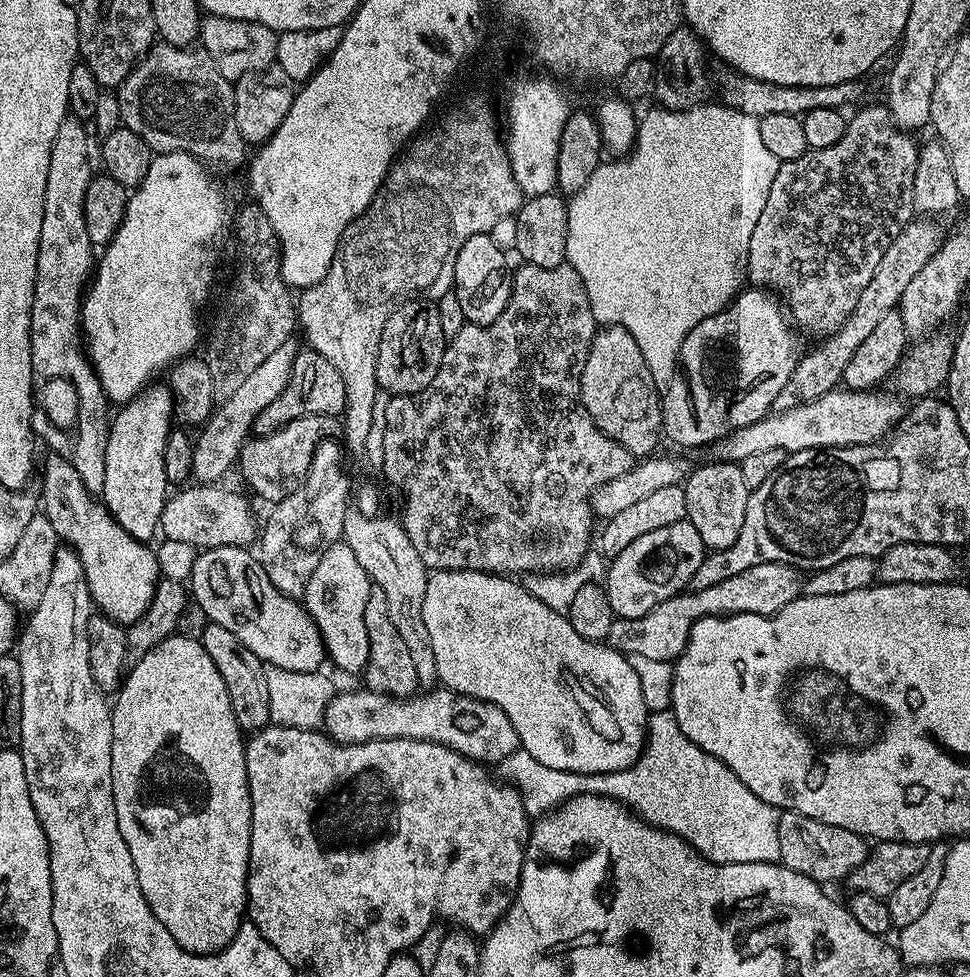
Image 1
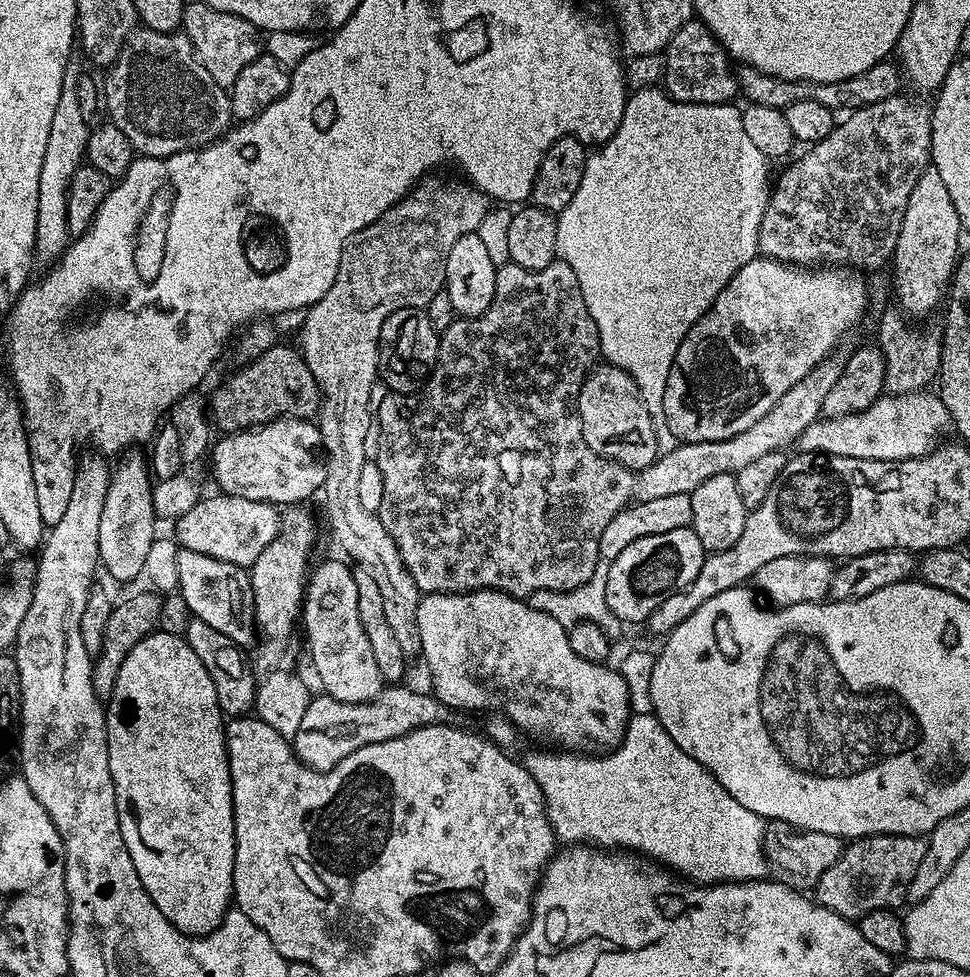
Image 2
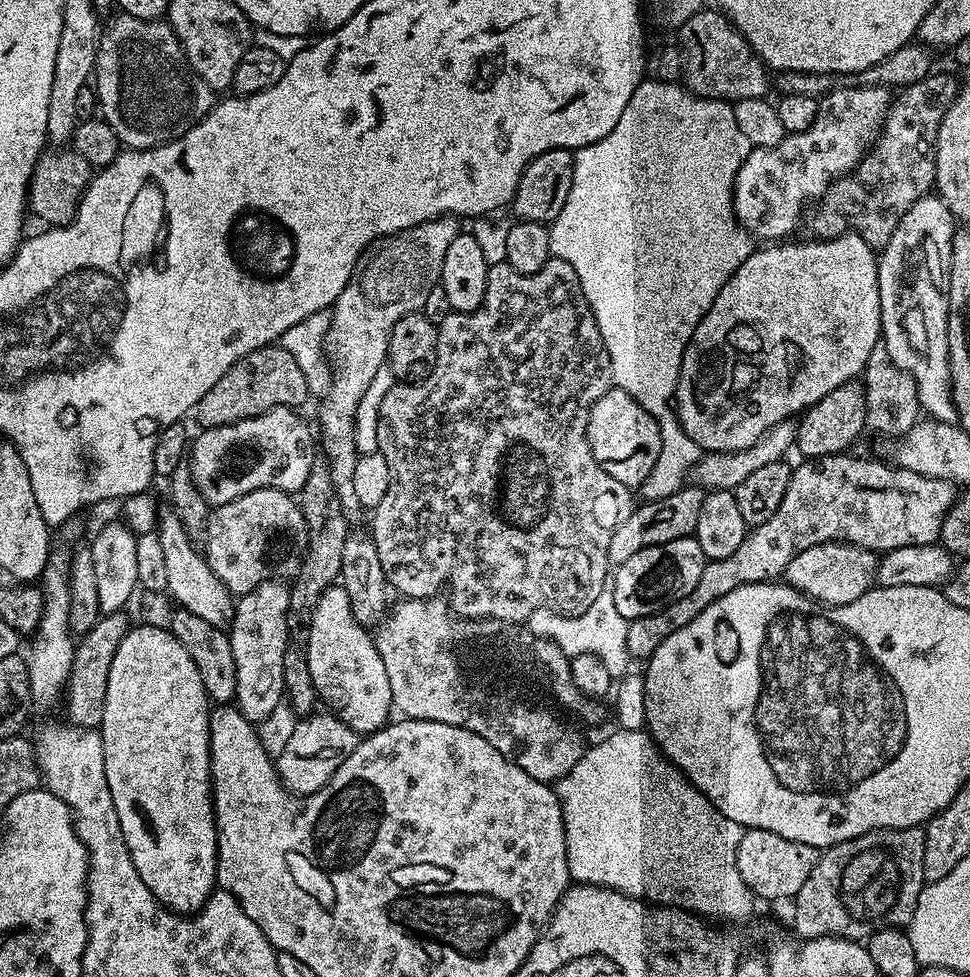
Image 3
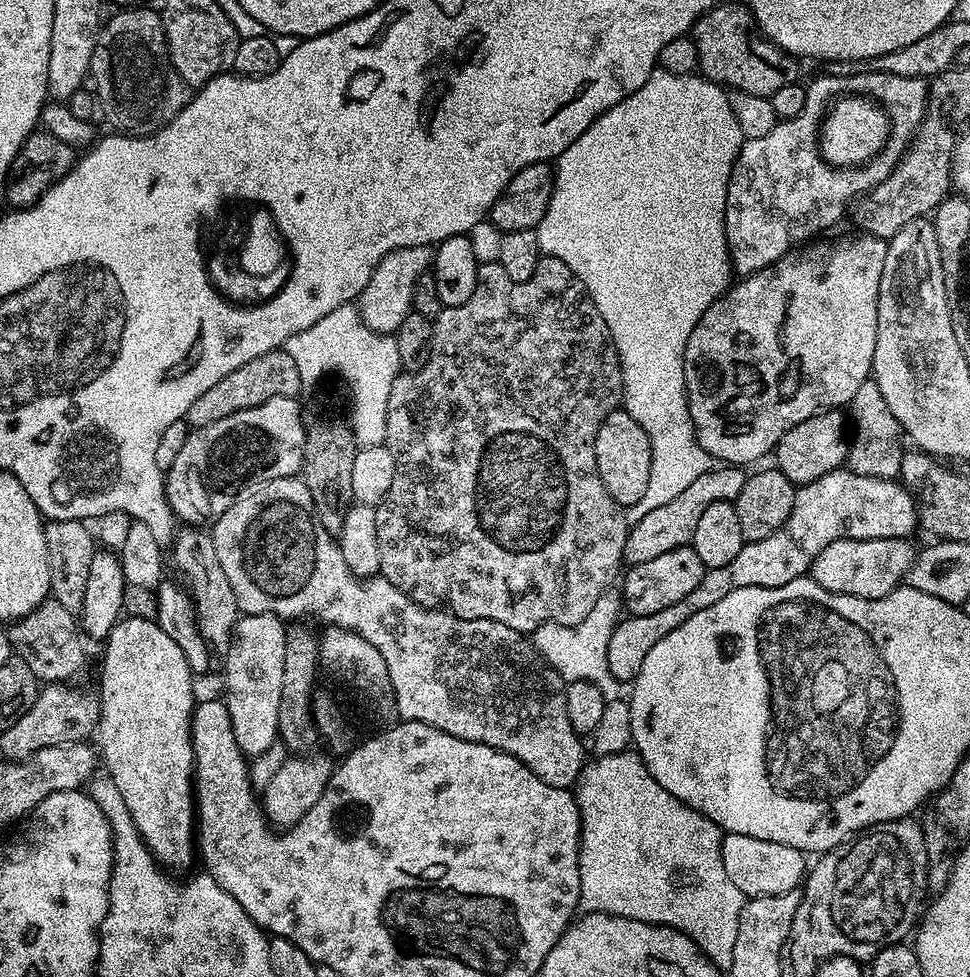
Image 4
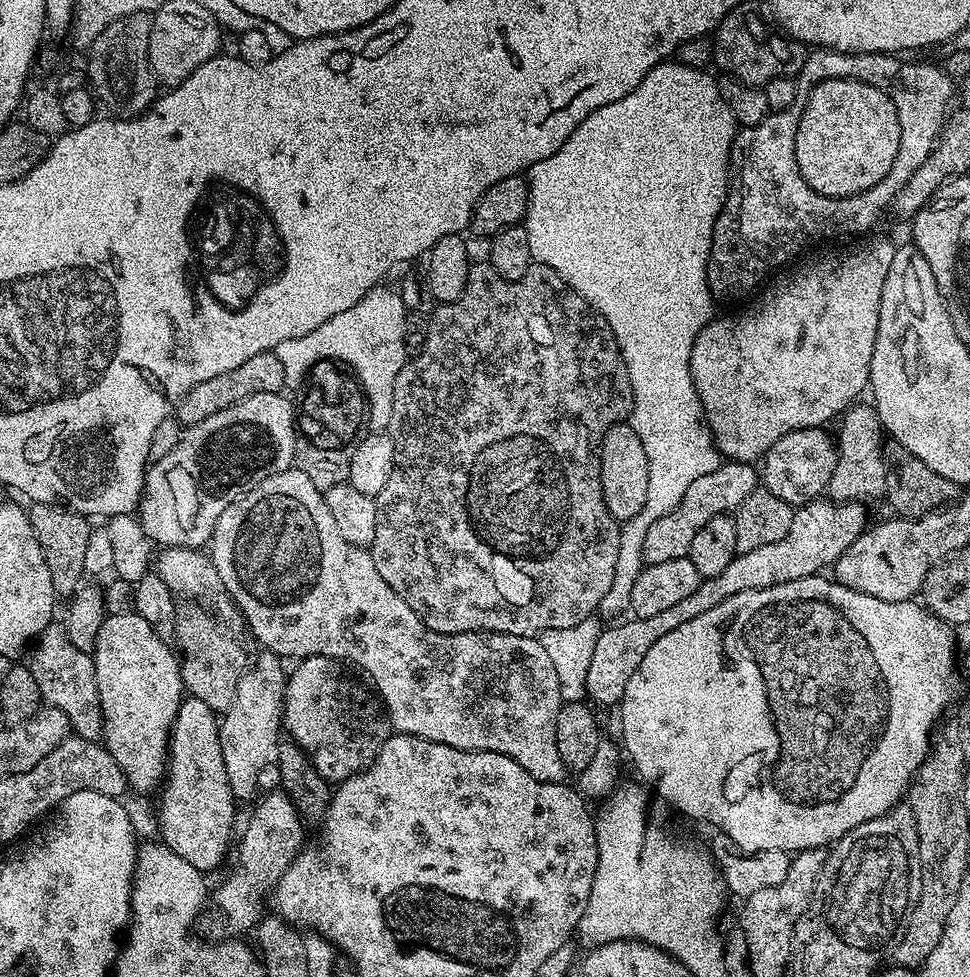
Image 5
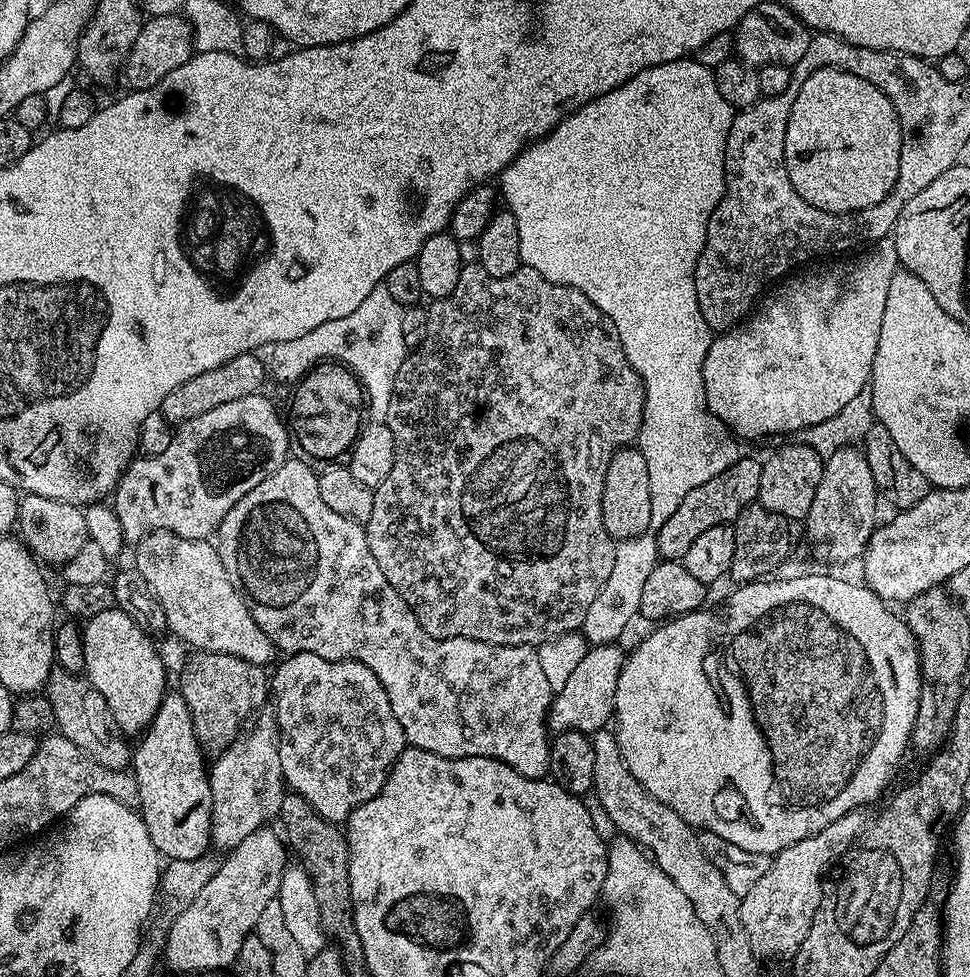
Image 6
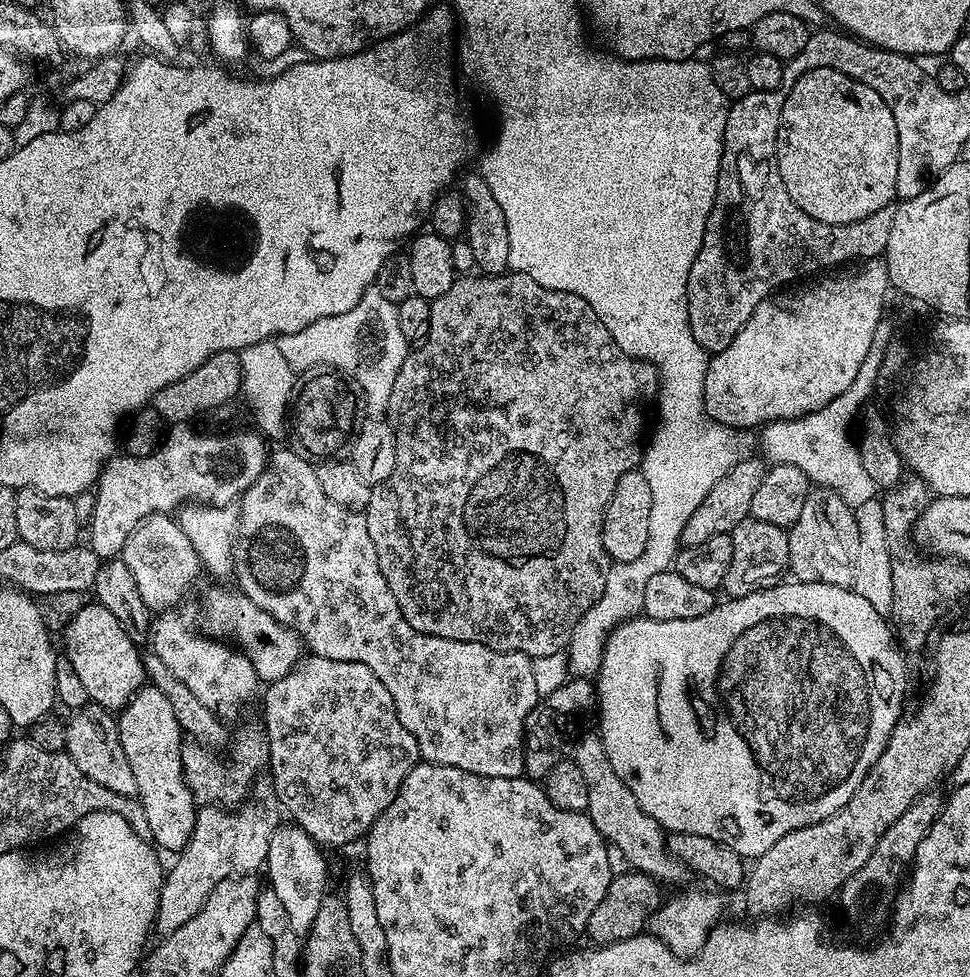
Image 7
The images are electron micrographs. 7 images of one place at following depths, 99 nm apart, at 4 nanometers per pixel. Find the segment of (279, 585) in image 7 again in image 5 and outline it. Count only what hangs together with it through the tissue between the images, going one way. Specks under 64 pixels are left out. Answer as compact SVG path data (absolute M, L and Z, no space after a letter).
M299 466L287 468L284 472L274 474L266 478L254 490L250 490L242 498L238 498L218 518L218 522L212 531L210 541L210 557L217 570L217 581L224 583L226 591L232 595L231 603L242 613L243 623L256 635L256 640L261 649L273 652L281 658L293 656L293 661L299 662L306 656L328 656L331 660L345 662L349 660L357 664L362 671L368 672L370 679L376 683L375 691L382 701L382 707L390 721L391 727L396 732L405 732L418 738L426 738L430 742L442 742L442 746L454 746L454 750L470 750L471 752L493 752L494 754L506 754L514 758L534 778L538 778L547 784L555 784L563 781L566 769L562 760L562 754L558 752L558 738L556 727L558 726L558 714L560 713L560 683L558 682L558 670L554 670L554 662L550 662L550 654L546 654L546 646L542 646L539 639L534 636L519 636L518 634L506 634L505 632L463 632L462 634L438 634L430 630L406 606L406 602L394 589L385 582L382 574L374 570L371 551L356 548L346 538L342 538L338 530L338 522L330 514L330 506L326 506L322 490L310 482L310 478Z

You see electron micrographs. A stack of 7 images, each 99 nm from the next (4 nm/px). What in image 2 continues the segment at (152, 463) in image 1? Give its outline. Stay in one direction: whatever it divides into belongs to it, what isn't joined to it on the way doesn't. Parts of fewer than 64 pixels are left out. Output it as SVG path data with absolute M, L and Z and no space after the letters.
M128 456L117 468L115 465L102 506L102 518L98 522L98 550L103 571L105 568L116 580L132 580L145 571L146 556L158 537L153 489L154 477L145 457L143 460L140 456Z

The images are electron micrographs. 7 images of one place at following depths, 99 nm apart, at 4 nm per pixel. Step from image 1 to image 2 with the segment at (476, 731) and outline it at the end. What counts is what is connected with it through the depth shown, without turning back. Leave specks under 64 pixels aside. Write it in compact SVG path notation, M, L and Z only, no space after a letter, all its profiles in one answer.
M385 686L380 689L380 693L374 699L365 704L338 702L327 694L313 695L312 701L306 706L306 715L298 725L295 736L290 740L297 759L305 767L312 768L315 772L325 772L338 766L338 762L342 762L342 758L350 758L350 754L354 754L354 750L362 750L362 746L370 746L374 742L386 742L390 738L402 738L402 734L410 734L416 728L438 724L445 719L446 709L435 695L429 694L427 691L425 691L426 693L411 692L408 688L400 687L404 686Z

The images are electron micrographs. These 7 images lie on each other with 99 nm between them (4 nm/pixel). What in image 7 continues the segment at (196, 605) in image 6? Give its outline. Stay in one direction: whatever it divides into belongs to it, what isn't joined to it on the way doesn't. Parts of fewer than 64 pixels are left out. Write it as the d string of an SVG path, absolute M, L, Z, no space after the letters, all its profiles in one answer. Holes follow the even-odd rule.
M162 512L146 517L131 532L120 558L129 567L142 600L152 612L169 611L177 607L204 568L200 555L179 523L171 515ZM226 590L214 591L206 602L205 629L217 639L235 642L237 649L250 658L259 681L269 684L285 677L300 662L304 650L299 636L291 628L277 622L258 606L254 606L243 593Z

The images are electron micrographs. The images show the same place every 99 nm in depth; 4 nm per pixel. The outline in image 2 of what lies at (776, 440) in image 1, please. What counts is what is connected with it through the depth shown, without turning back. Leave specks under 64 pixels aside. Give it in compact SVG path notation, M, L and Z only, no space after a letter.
M932 390L885 394L861 412L815 420L802 430L800 452L871 460L917 460L937 447L940 435L949 431L952 419L939 395Z

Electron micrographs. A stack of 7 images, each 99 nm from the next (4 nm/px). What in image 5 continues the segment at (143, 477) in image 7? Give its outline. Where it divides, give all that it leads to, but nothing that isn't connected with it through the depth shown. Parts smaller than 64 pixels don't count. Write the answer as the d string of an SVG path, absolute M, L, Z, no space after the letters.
M280 392L254 394L226 410L218 410L218 414L206 418L206 422L187 425L180 433L178 446L174 446L166 458L151 461L144 473L144 492L138 509L142 530L157 545L168 546L175 542L181 548L199 549L200 540L211 541L214 526L226 506L266 482L266 478L293 467L297 459L296 440L298 412L293 401L291 404Z

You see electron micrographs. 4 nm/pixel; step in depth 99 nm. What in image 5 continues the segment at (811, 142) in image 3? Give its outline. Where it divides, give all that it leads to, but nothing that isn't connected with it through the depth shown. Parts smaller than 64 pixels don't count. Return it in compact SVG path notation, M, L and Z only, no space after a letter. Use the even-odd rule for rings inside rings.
M812 48L802 70L794 77L798 86L798 98L794 98L794 103L786 106L786 110L769 111L768 116L762 118L762 122L749 128L741 127L737 131L732 143L728 199L725 200L724 209L721 210L714 226L712 249L708 261L708 289L713 297L725 296L728 300L736 300L747 292L755 293L773 273L780 270L775 268L782 267L791 256L799 257L801 255L799 252L807 244L816 244L819 240L844 242L847 241L844 240L847 236L858 235L860 227L872 228L879 222L880 211L887 204L889 207L895 201L902 186L906 186L906 182L914 178L914 172L930 158L946 127L950 109L954 104L954 82L944 73L943 67L915 64L908 59L912 58L901 59L899 55L887 52L839 52L833 48ZM827 79L854 79L888 93L894 106L897 107L901 124L901 144L898 146L898 154L888 176L882 178L877 185L870 186L868 191L844 199L815 192L799 172L798 162L795 160L795 135L812 87L826 82Z

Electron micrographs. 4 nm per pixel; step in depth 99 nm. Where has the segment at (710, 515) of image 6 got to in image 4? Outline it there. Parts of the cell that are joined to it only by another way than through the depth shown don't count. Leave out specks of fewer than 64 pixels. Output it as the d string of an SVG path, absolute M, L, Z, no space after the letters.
M713 466L702 478L697 478L678 498L666 502L666 506L657 506L644 515L636 524L628 529L626 546L624 547L624 564L631 566L642 562L651 562L670 550L689 547L694 538L694 529L706 510L713 502L731 500L735 502L738 494L742 494L742 486L746 479L746 472L740 466Z

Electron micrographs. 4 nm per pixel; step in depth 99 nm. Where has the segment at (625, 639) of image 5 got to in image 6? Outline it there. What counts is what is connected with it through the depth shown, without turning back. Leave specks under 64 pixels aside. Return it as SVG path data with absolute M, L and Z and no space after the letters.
M619 643L598 644L589 647L586 658L578 662L578 666L570 673L570 678L562 690L555 693L552 704L548 708L547 725L553 733L557 732L582 732L591 734L600 728L608 728L616 711L616 691L618 690L618 674L622 670L626 659L625 649L620 649Z

